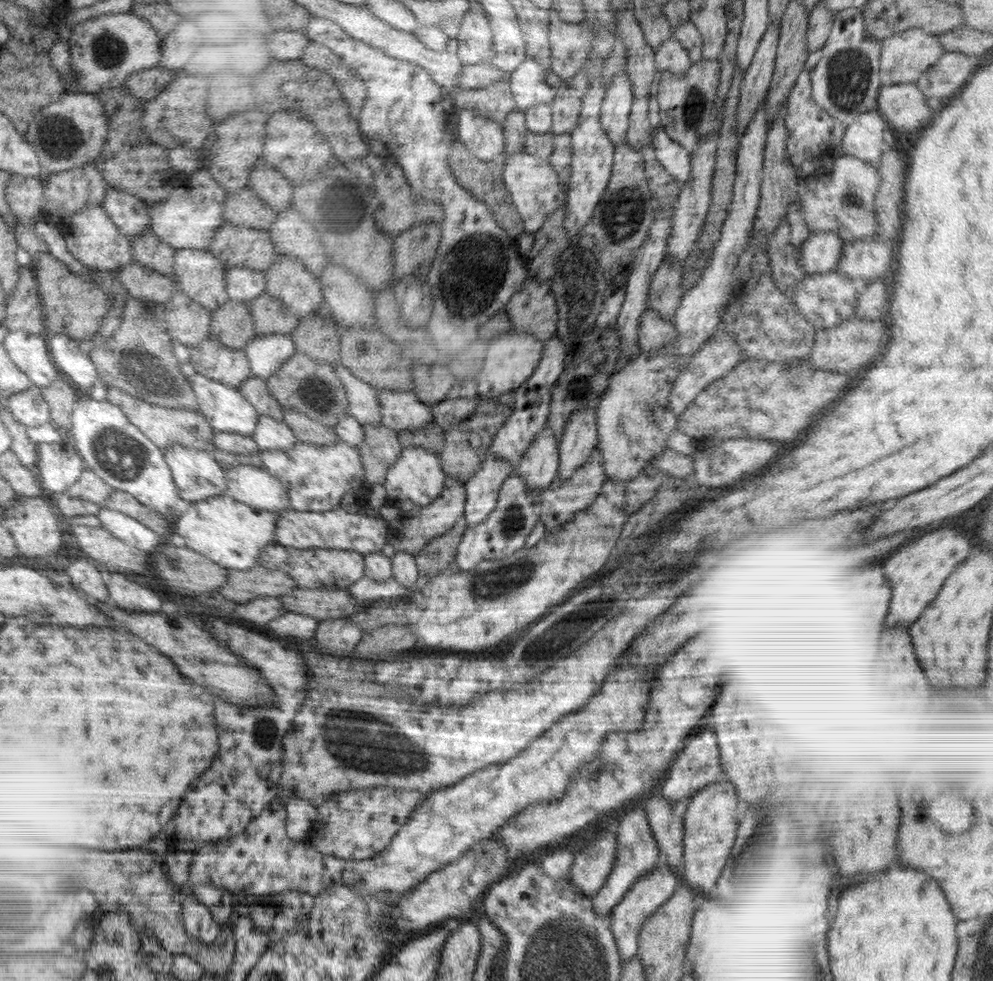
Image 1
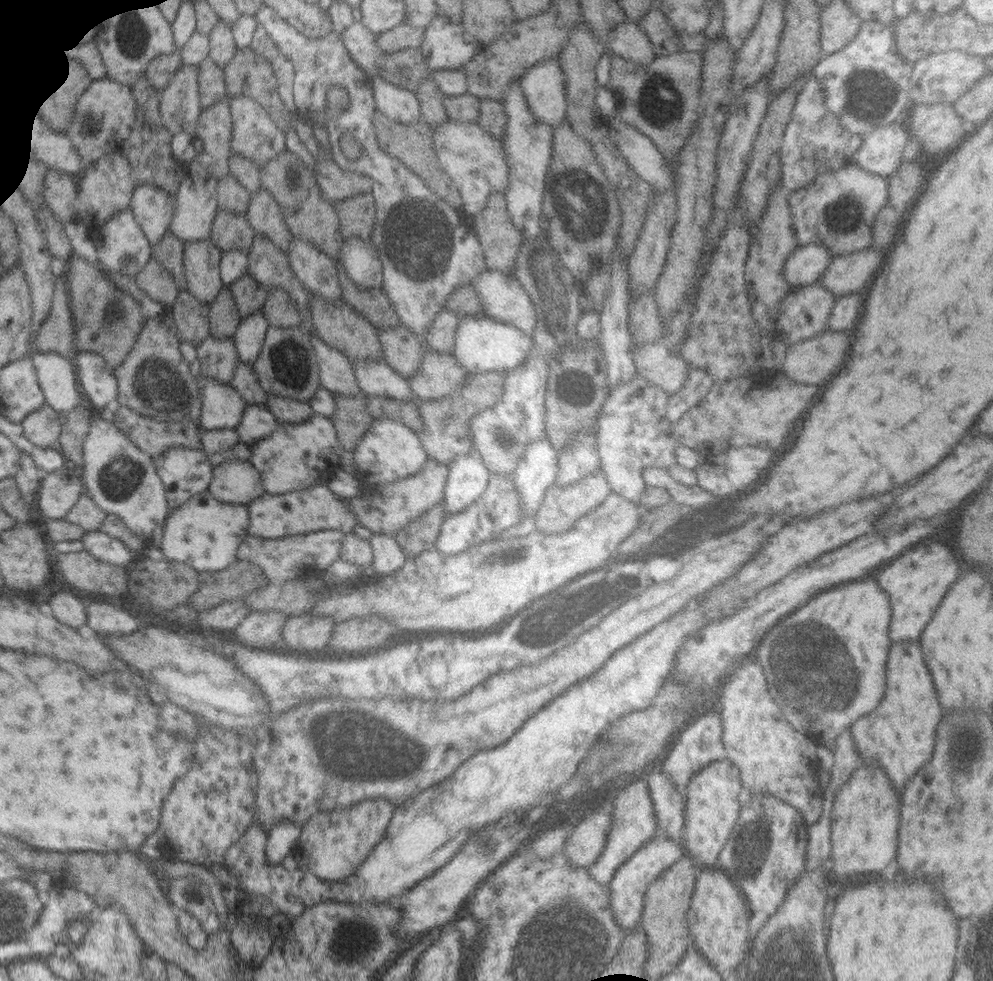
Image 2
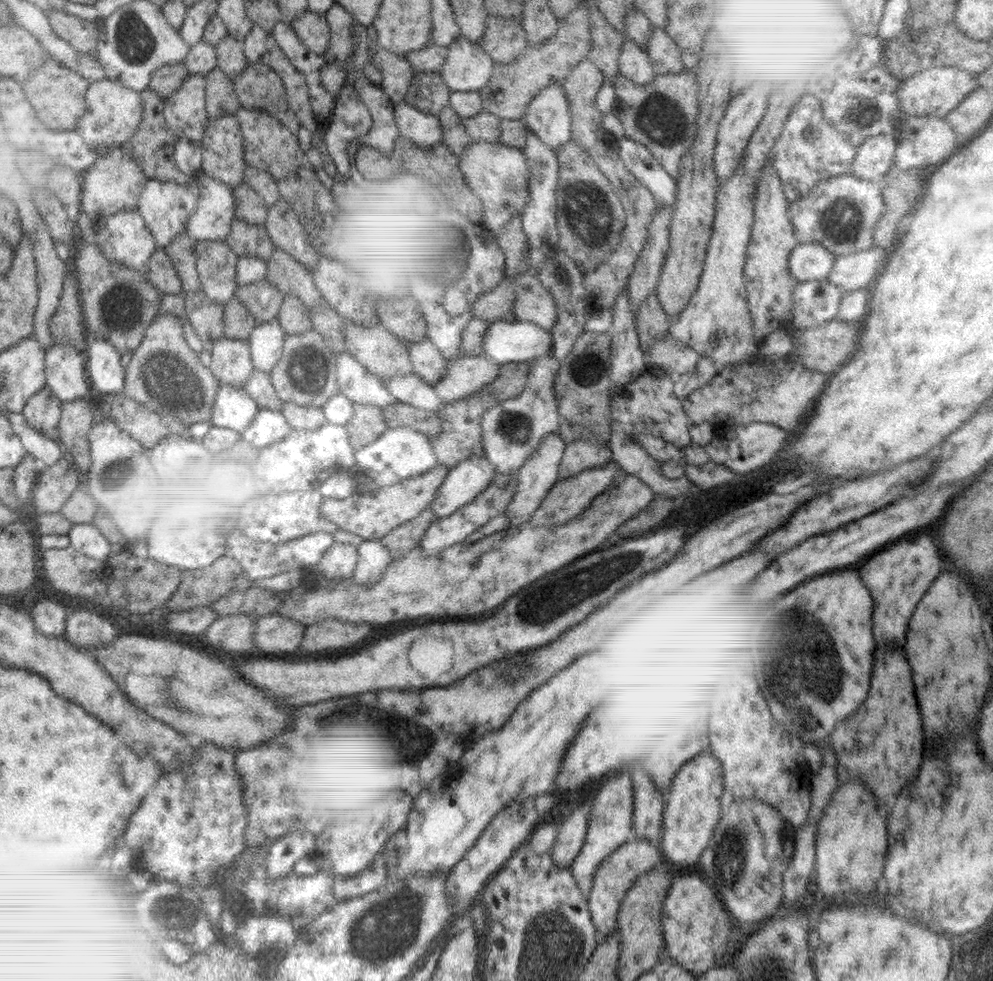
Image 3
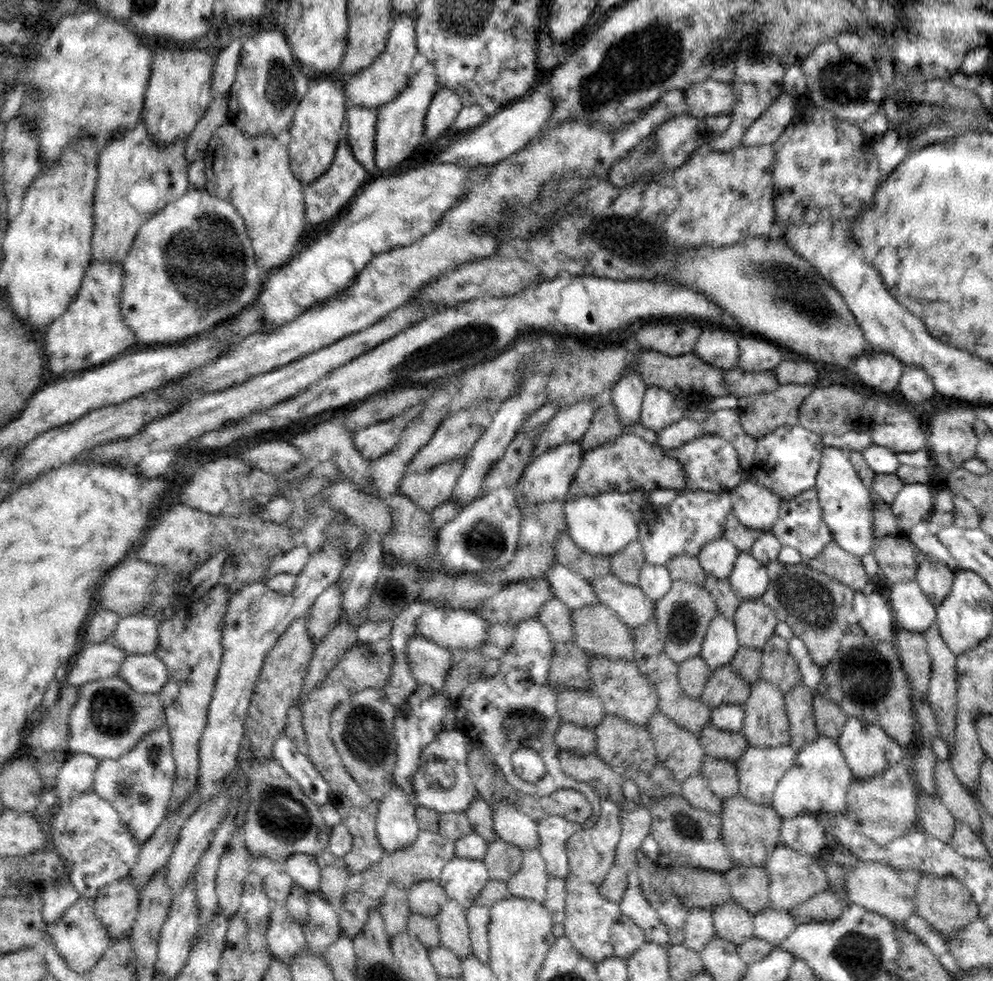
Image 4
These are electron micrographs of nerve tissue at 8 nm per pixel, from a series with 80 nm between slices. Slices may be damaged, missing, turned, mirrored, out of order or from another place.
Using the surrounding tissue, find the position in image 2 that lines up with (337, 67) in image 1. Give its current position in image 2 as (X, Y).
(274, 48)

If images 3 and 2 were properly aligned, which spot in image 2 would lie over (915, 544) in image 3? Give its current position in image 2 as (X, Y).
(926, 558)

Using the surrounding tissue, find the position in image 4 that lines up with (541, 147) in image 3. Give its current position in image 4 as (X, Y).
(402, 804)

